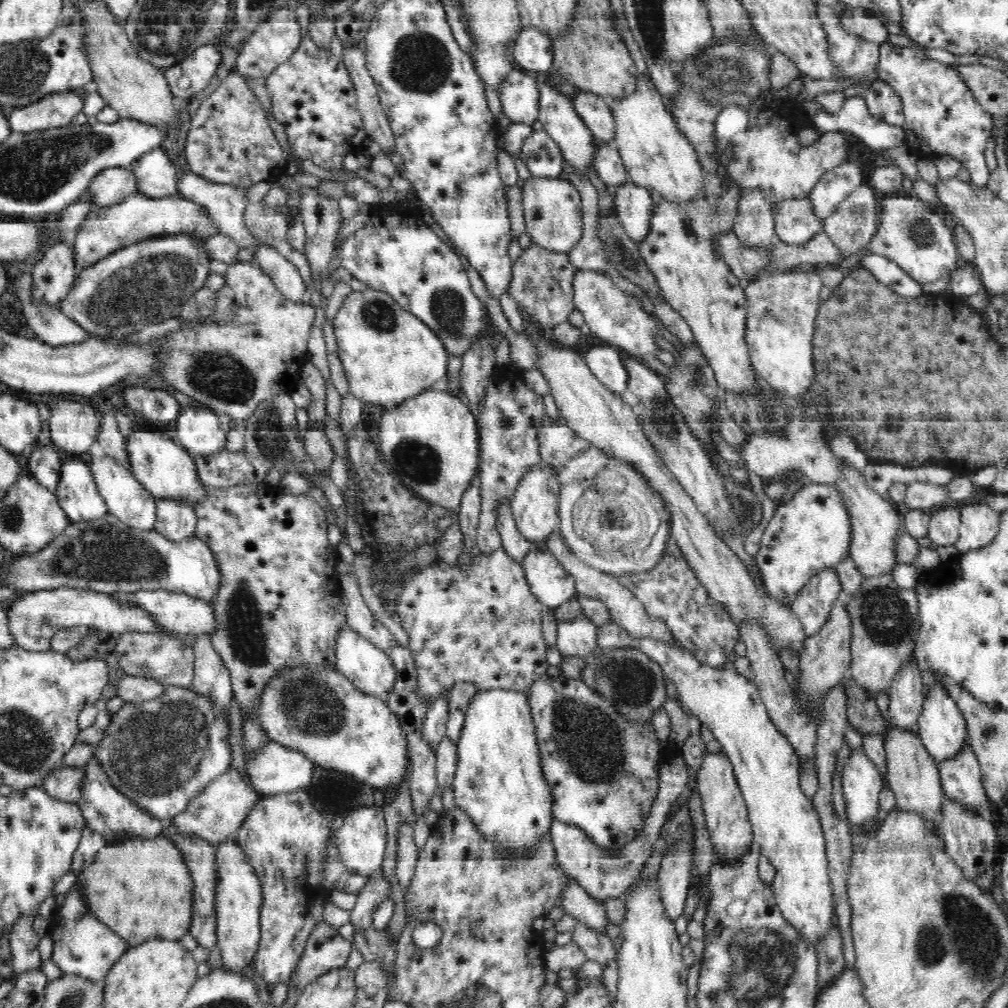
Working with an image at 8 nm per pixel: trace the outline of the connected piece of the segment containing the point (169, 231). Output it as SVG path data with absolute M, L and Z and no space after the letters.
M135 193L114 206L92 205L92 212L80 224L80 229L72 237L74 242L74 268L76 274L82 269L96 264L110 256L112 252L126 249L134 244L162 237L188 236L198 241L208 241L219 234L219 226L208 209L182 196L166 196L162 199L147 198Z

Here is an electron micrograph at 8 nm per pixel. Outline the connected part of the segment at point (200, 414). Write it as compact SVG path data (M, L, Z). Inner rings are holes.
M204 406L186 407L180 411L175 420L176 441L191 456L213 456L225 448L226 434L228 434L229 424L232 422L228 415L214 413Z

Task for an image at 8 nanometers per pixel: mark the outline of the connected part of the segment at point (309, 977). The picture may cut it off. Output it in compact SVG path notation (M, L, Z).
M318 924L306 940L305 952L302 952L290 983L297 990L304 990L318 976L344 967L351 950L352 942L341 937L338 929L329 924Z

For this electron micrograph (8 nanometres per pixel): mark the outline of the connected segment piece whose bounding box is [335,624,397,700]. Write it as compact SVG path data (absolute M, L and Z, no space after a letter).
M348 624L339 632L335 667L360 691L372 693L382 700L387 698L390 690L393 690L397 677L393 661L388 658L388 655L374 646L366 637L354 631L354 628L350 628Z

